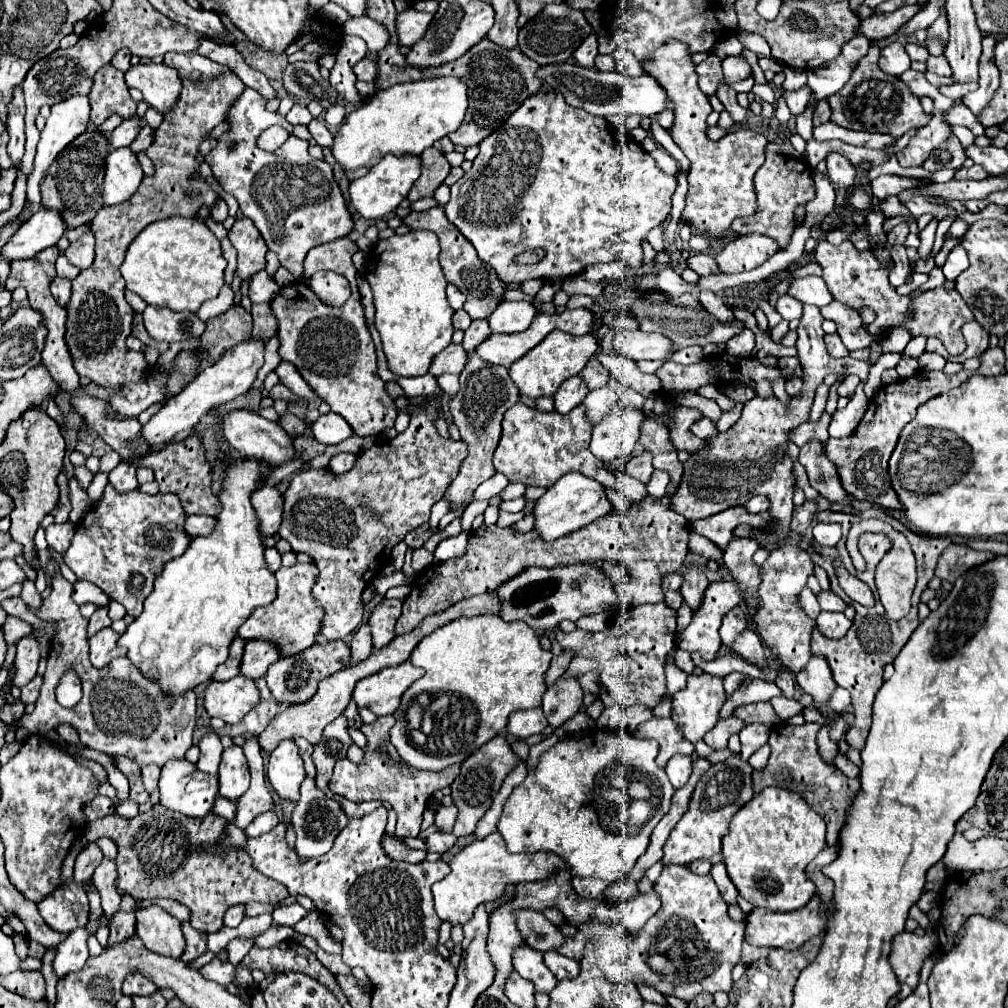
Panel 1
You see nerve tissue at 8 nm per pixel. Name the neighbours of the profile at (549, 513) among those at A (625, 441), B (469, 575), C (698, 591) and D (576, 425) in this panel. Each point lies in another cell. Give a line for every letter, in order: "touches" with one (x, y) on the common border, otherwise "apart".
A: apart
B: touches (571, 532)
C: apart
D: touches (582, 474)

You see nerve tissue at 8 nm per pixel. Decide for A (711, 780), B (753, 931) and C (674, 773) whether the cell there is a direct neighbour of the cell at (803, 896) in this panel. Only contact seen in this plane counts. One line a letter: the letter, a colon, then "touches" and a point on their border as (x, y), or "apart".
A: touches (730, 822)
B: touches (784, 911)
C: apart

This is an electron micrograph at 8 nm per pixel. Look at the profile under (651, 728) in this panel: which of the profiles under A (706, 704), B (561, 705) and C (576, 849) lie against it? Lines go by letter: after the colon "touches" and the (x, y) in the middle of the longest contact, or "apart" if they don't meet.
A: touches (680, 731)
B: apart
C: touches (658, 747)

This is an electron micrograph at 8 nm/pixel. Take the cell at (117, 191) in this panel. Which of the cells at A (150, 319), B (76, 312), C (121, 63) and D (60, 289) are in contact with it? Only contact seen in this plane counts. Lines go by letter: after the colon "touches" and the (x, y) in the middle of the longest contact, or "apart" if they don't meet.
A: apart
B: touches (127, 198)
C: apart
D: apart

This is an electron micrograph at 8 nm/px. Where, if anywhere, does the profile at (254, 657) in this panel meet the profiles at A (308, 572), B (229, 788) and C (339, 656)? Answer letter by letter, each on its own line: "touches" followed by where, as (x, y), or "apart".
A: touches (267, 641)
B: apart
C: touches (272, 664)

